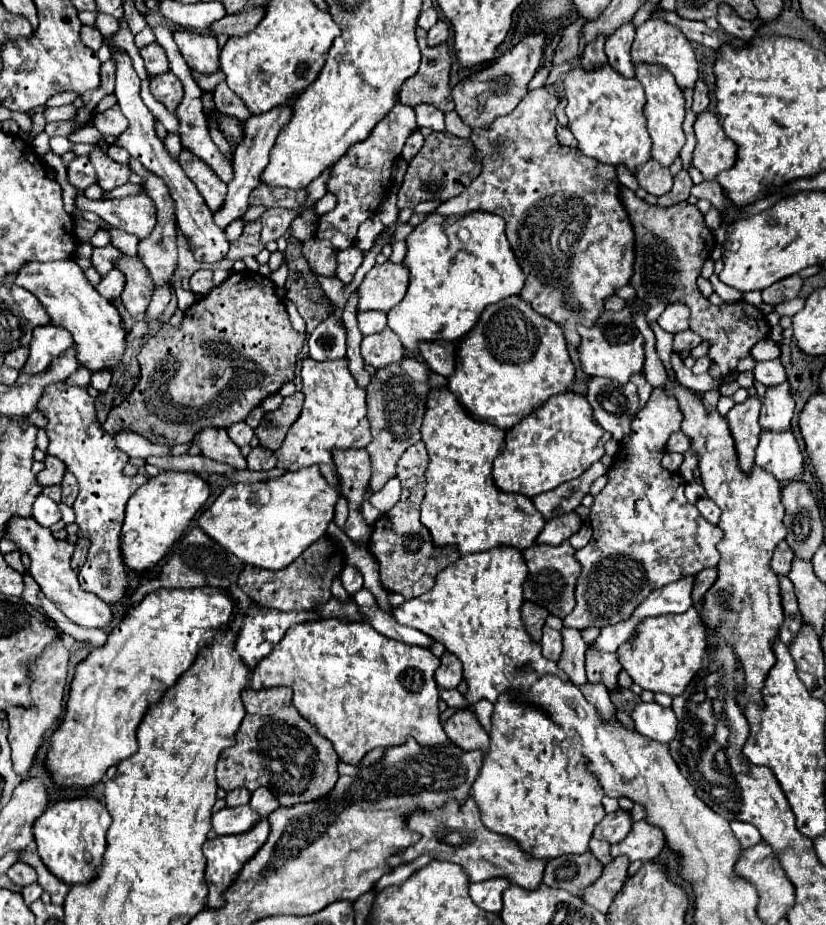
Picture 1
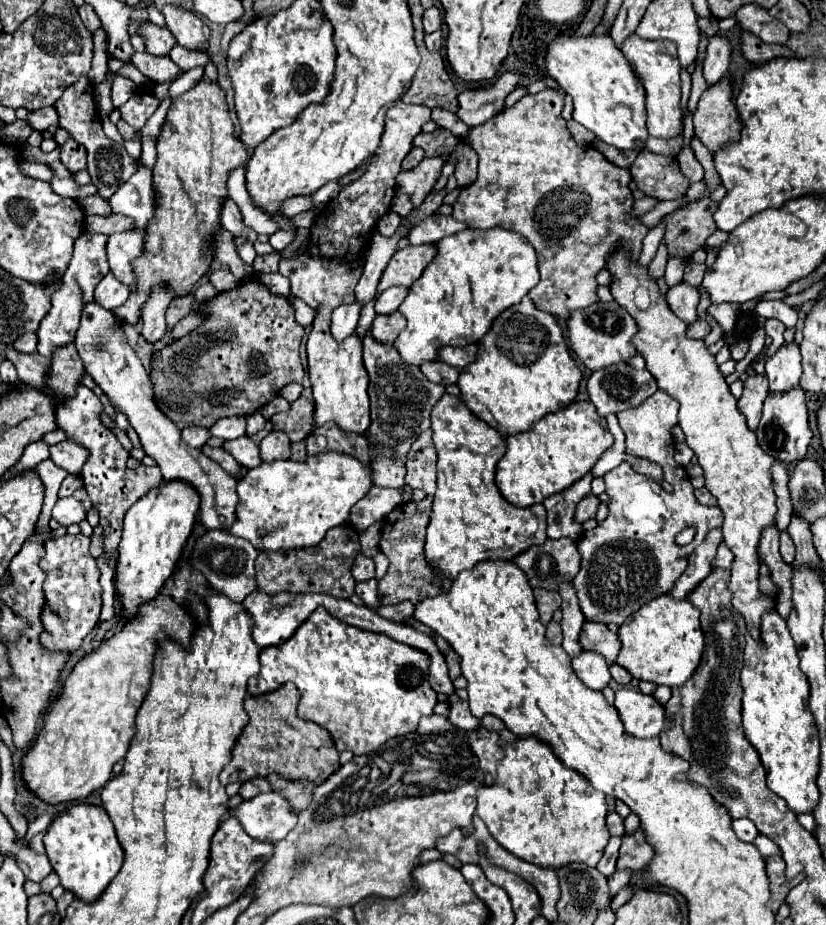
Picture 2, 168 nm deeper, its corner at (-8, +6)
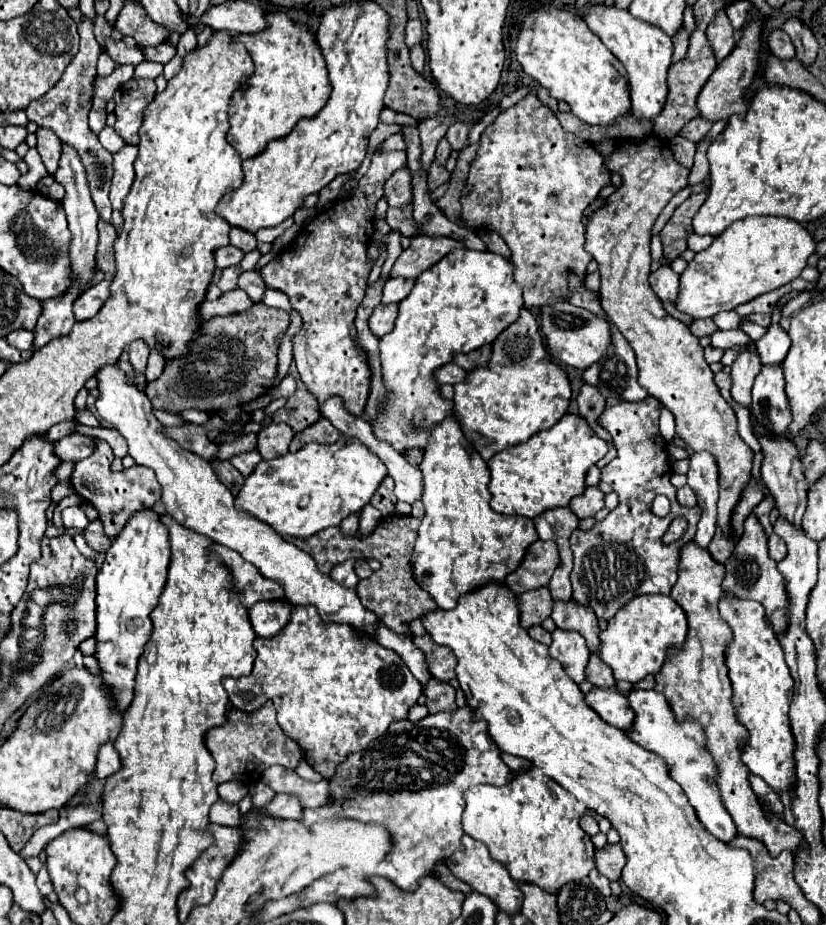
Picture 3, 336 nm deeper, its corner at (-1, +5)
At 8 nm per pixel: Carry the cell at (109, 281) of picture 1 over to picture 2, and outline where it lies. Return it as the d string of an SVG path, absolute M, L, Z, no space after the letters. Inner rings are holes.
M110 272L100 280L100 284L94 290L94 302L102 304L102 308L118 308L128 298L130 288L126 284L120 284Z

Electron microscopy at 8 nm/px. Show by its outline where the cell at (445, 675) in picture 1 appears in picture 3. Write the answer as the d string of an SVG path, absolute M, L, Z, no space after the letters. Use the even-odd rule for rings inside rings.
M423 635L423 637L413 637L413 643L423 649L425 653L425 661L429 665L429 671L431 675L437 679L437 681L451 681L455 677L455 655L449 647L443 647L443 645L437 645L429 635Z

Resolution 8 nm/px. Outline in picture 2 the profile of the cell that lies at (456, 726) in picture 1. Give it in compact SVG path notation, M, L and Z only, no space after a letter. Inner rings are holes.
M450 694L448 696L448 704L450 704L448 720L452 724L456 724L462 730L476 730L476 728L480 728L480 720L476 720L476 716L472 716L466 700L460 700L456 694Z

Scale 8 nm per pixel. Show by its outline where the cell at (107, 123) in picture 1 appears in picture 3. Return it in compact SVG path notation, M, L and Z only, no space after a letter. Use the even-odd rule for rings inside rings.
M129 79L123 83L113 99L115 99L115 131L129 143L137 145L139 127L143 121L143 111L155 97L155 83L151 79Z

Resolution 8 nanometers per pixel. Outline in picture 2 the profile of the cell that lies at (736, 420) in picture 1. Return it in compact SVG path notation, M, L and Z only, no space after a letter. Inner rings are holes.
M750 374L744 380L744 392L738 400L738 408L746 416L746 424L750 430L756 430L756 424L760 422L760 412L766 396L768 396L768 378L764 374Z

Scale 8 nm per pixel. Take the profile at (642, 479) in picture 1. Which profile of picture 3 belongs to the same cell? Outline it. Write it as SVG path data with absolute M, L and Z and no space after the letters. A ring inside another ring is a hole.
M645 397L639 403L617 403L605 407L599 423L611 433L617 457L601 469L601 481L607 481L619 495L619 505L589 531L575 529L571 535L573 551L573 601L593 609L597 619L609 621L619 609L623 609L631 599L649 593L669 595L679 571L681 547L689 543L697 531L697 521L701 519L701 509L685 509L677 503L677 489L671 485L671 467L667 463L667 443L659 433L659 413L661 403L655 397ZM655 495L667 495L671 501L671 513L667 517L657 517L651 511ZM675 517L685 517L689 521L687 533L671 545L663 545L661 537Z

